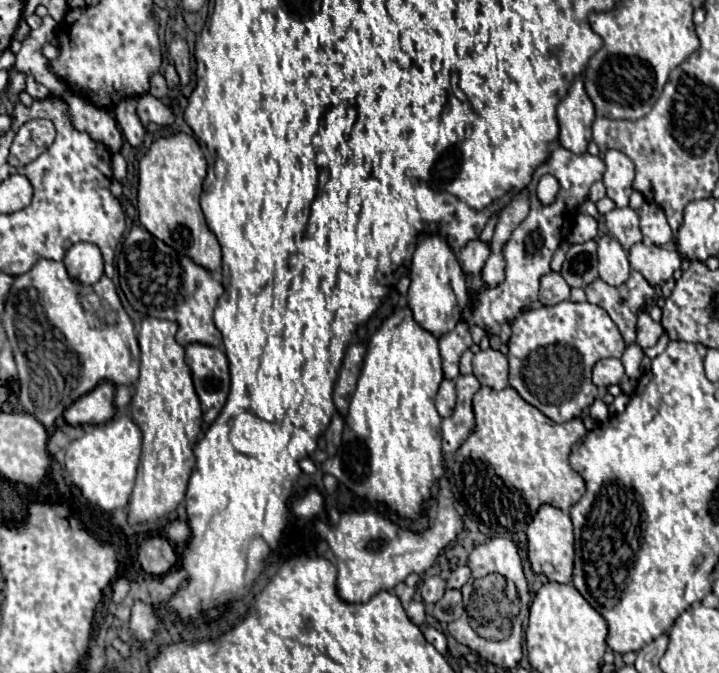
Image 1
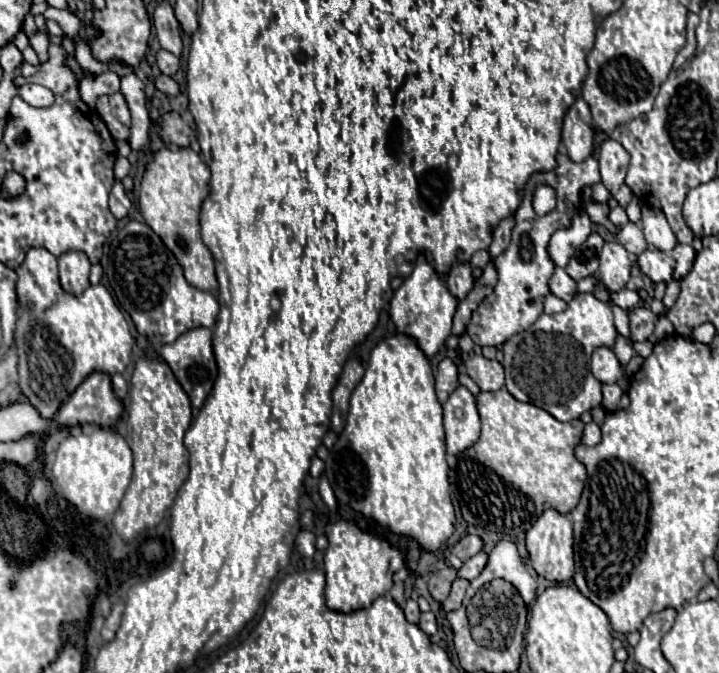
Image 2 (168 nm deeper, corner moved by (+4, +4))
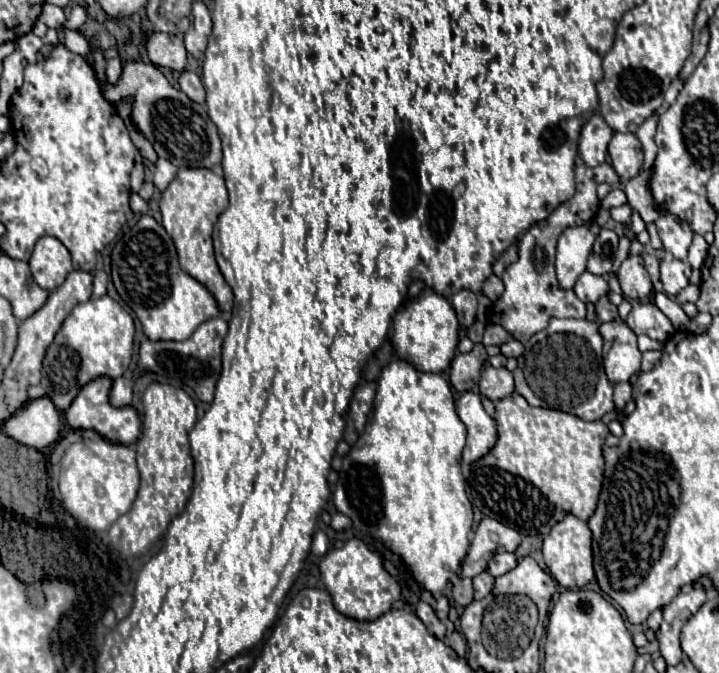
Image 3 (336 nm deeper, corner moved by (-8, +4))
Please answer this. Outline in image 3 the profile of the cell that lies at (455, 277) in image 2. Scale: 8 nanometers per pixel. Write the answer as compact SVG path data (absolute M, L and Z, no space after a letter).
M460 290L458 294L452 296L452 308L460 320L462 328L470 328L476 320L476 294L470 290Z

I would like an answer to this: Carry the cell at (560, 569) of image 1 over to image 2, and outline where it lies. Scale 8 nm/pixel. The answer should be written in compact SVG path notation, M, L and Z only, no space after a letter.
M544 510L542 516L526 532L526 548L532 568L550 582L570 582L574 574L574 548L572 548L572 520L556 510Z

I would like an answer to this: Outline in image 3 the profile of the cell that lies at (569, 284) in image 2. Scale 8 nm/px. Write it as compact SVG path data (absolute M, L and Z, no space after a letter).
M584 272L576 286L574 286L574 292L580 300L584 300L586 304L588 302L596 302L598 298L602 298L604 294L608 294L608 280L602 278L602 276L596 276L596 274L590 274L590 272Z

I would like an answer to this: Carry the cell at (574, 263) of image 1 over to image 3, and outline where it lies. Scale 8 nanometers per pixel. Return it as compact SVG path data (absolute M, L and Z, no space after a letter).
M602 228L596 236L596 242L594 242L594 248L588 256L588 272L592 274L598 274L598 276L608 276L610 270L612 270L612 260L614 260L614 254L618 250L618 236L616 232L608 230L608 228Z

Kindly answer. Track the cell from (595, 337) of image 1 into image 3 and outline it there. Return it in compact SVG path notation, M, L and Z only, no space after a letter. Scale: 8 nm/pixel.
M606 296L596 302L596 308L596 322L556 318L550 320L546 330L526 342L526 352L518 358L518 368L514 370L514 382L516 392L522 394L530 406L562 410L582 420L600 420L606 412L614 410L612 384L602 366L602 336L598 334L598 324L614 320L618 310Z

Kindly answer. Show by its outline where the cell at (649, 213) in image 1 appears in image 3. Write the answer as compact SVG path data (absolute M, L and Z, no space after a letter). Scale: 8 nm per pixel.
M663 212L656 220L658 236L664 244L664 250L670 252L674 258L686 262L688 248L692 244L692 228L686 222L672 216L669 212Z

